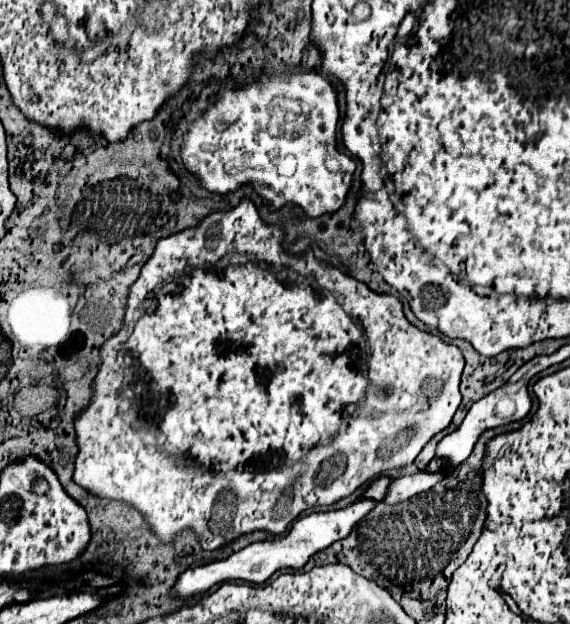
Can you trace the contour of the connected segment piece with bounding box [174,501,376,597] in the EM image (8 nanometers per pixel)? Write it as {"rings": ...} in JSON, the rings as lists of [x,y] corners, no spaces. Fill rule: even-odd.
{"rings":[[[358,501],[346,509],[340,511],[324,511],[324,513],[312,513],[308,517],[296,519],[296,523],[292,525],[292,529],[288,531],[286,537],[274,539],[274,541],[258,541],[252,543],[236,553],[232,553],[226,559],[202,565],[202,567],[194,567],[184,571],[178,581],[176,581],[176,595],[180,597],[190,597],[196,593],[206,593],[212,585],[216,583],[224,583],[224,581],[234,581],[234,579],[242,579],[242,581],[250,581],[250,583],[264,583],[268,581],[276,571],[280,569],[300,569],[304,567],[304,563],[318,551],[326,549],[328,545],[344,539],[352,527],[364,517],[368,515],[368,511],[374,507],[374,501]]]}

